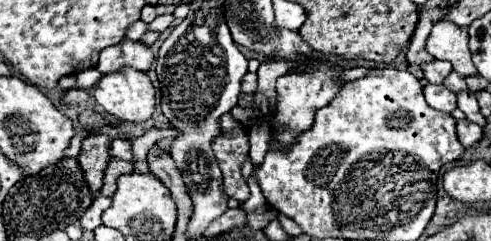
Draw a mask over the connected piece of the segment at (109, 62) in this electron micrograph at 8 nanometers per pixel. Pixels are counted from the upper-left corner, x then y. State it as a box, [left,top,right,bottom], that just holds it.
[95,40,155,74]

